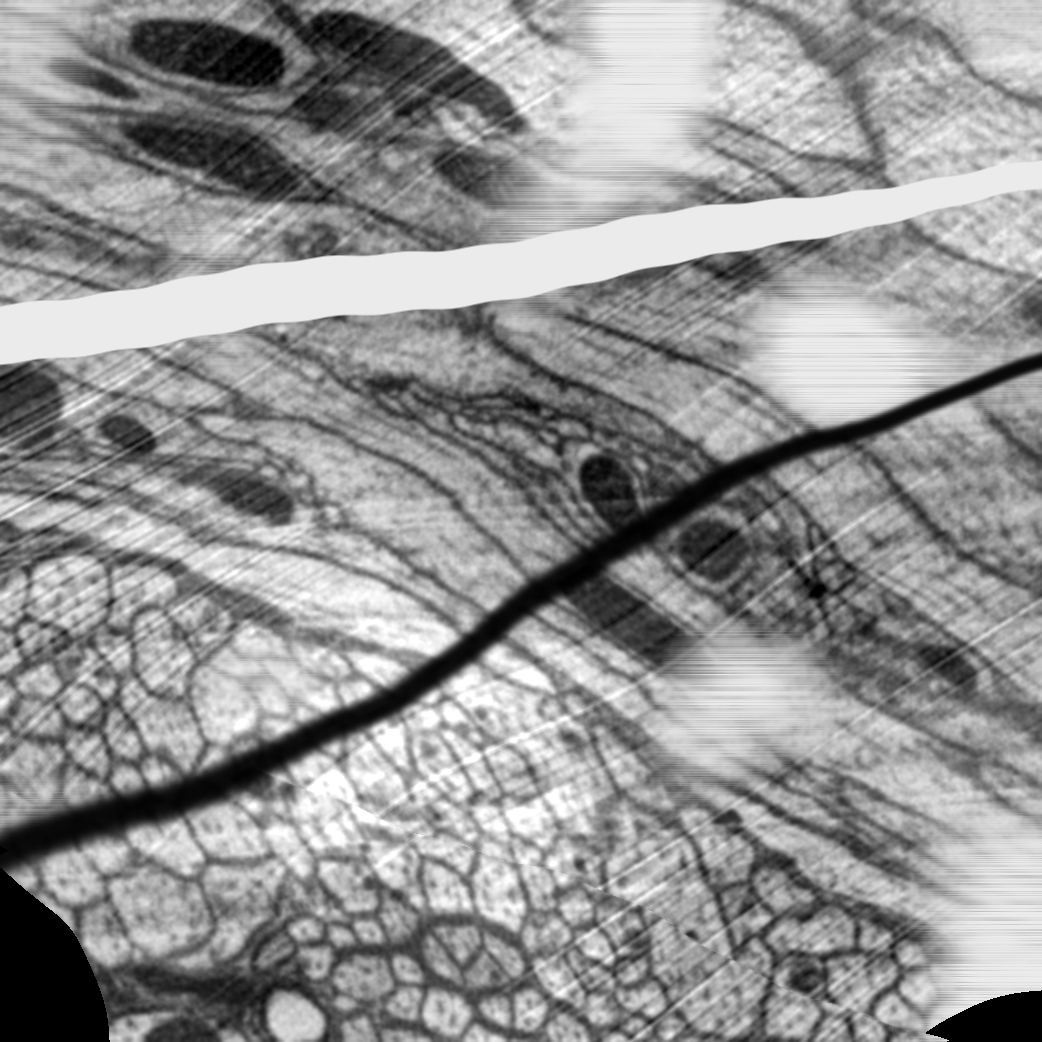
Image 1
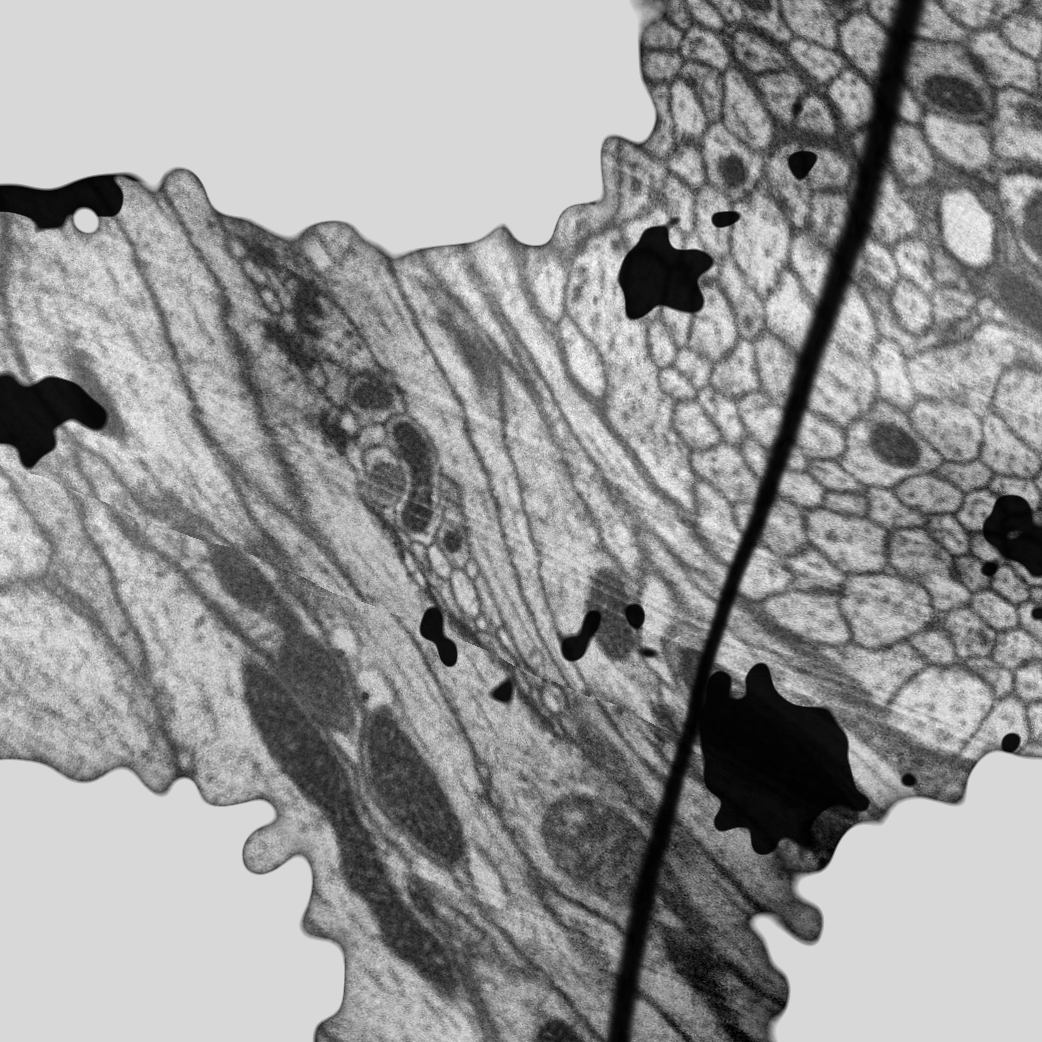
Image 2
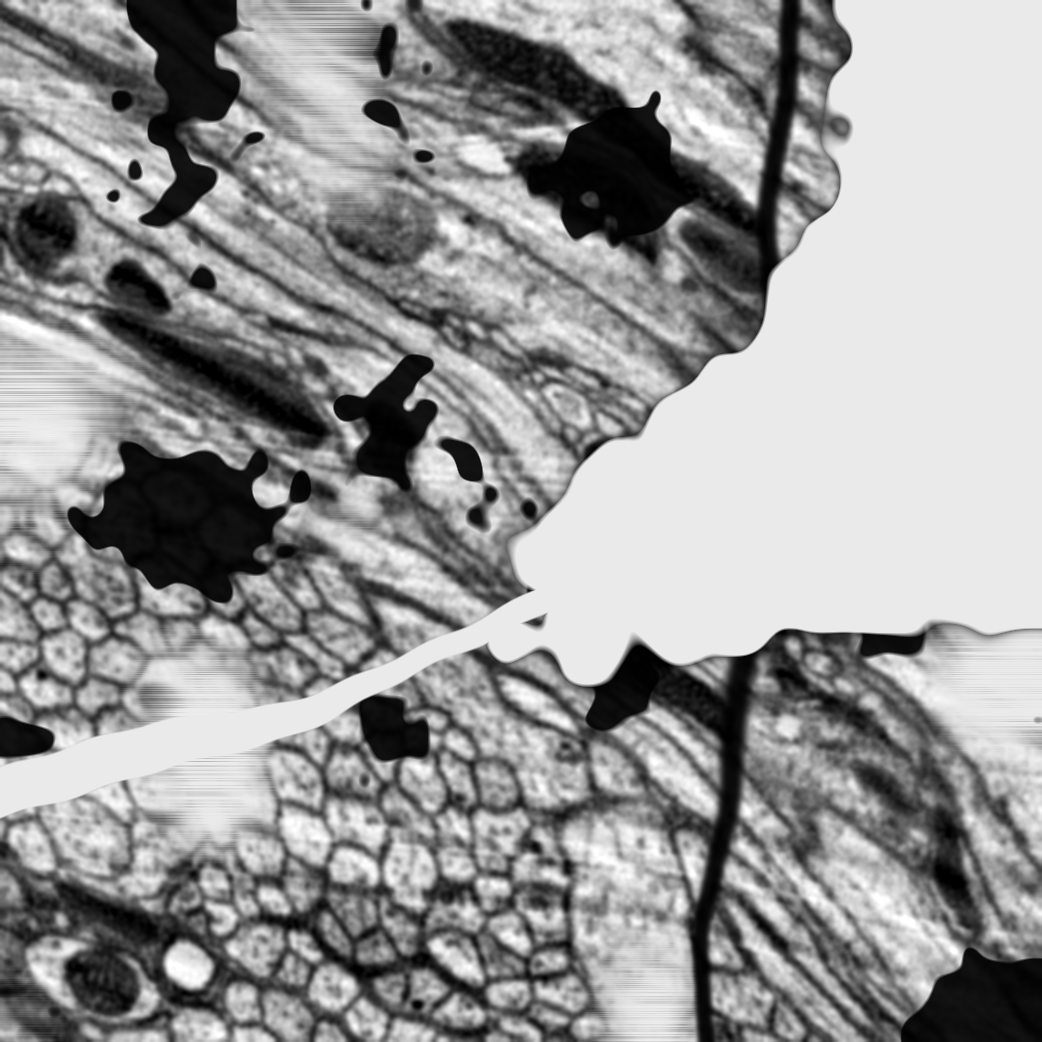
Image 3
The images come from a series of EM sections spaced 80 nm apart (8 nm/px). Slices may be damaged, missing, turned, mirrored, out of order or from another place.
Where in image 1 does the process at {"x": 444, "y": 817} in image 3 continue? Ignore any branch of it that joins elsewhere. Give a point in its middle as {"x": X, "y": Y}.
{"x": 487, "y": 816}

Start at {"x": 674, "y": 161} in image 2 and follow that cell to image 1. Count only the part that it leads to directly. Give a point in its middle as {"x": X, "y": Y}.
{"x": 577, "y": 907}

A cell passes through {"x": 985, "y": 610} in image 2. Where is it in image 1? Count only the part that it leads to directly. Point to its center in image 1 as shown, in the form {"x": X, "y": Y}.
{"x": 77, "y": 704}

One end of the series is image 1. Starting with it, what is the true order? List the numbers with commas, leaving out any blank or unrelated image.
1, 3, 2

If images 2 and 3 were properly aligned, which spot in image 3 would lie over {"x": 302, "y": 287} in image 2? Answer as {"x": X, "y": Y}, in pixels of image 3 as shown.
{"x": 792, "y": 688}

